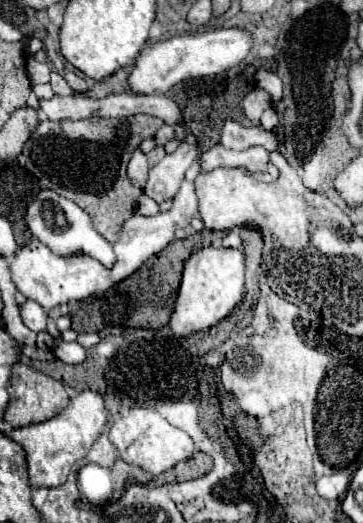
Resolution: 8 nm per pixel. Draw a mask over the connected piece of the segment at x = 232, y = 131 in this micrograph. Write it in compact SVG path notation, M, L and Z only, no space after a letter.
M226 120L220 142L232 150L248 150L252 146L264 146L266 150L274 150L276 146L274 134L266 132L264 128L246 128L236 120Z

